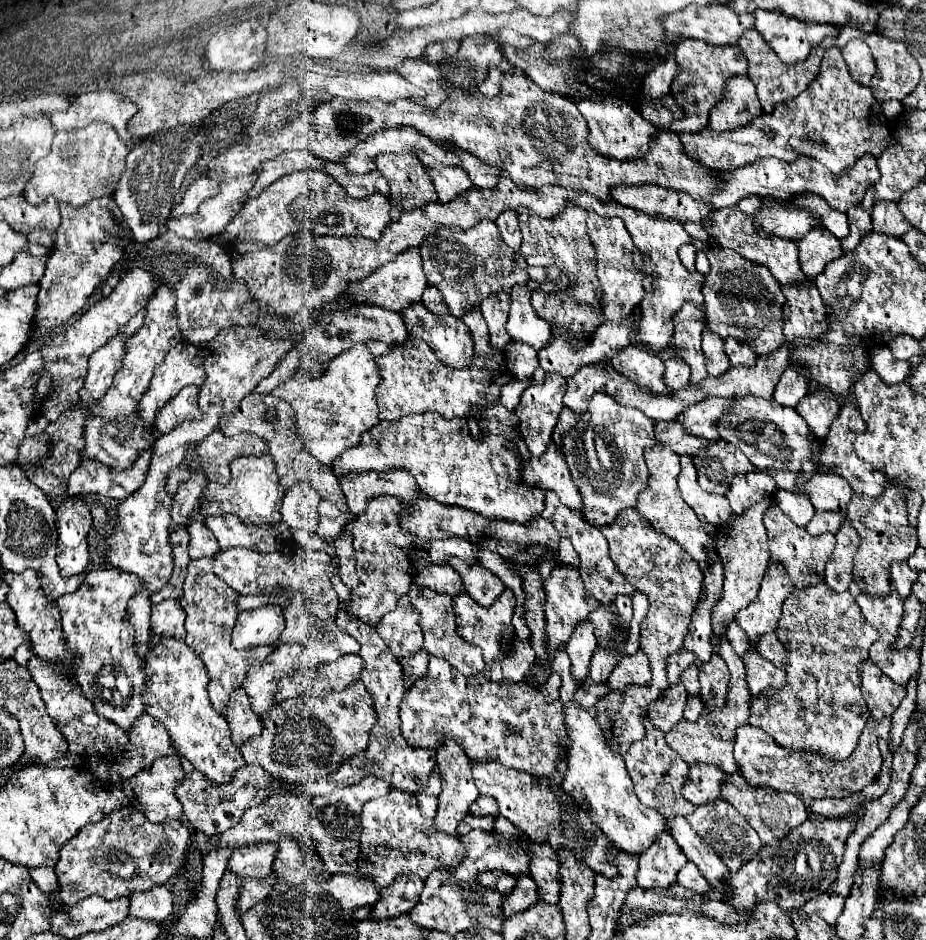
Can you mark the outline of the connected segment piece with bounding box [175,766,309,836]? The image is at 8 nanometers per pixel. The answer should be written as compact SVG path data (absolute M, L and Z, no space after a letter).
M245 766L241 768L235 776L233 776L233 784L213 784L211 780L207 780L205 776L201 776L201 772L193 770L189 776L185 776L185 780L175 788L175 796L177 800L183 804L185 810L185 818L191 822L193 828L201 830L207 836L219 836L221 832L233 828L235 824L239 824L241 816L245 814L245 810L249 810L251 806L257 806L261 802L265 802L269 790L273 788L285 788L287 792L295 792L295 794L309 794L305 790L305 786L291 786L285 782L277 782L275 778L271 778L261 766Z

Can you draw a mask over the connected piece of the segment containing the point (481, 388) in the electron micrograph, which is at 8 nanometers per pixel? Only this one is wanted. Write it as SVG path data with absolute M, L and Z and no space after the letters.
M479 306L461 316L461 320L467 324L475 338L473 368L453 370L439 364L433 350L423 340L417 340L413 336L409 336L401 344L391 346L391 352L375 358L377 368L381 372L381 384L376 392L380 420L399 420L409 414L429 411L443 414L449 420L461 416L479 418L485 406L499 402L501 386L513 380L513 376L509 376L505 368L503 350L497 352L497 348L489 344L489 330Z

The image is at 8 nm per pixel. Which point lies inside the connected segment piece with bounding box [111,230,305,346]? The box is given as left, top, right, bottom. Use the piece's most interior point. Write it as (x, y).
(209, 298)

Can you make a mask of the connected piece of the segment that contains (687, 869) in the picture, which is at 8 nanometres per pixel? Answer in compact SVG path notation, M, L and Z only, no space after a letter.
M687 862L679 872L677 872L677 884L691 888L695 892L705 892L709 890L709 882L701 876L701 872L697 870L697 866L693 866L693 862Z

